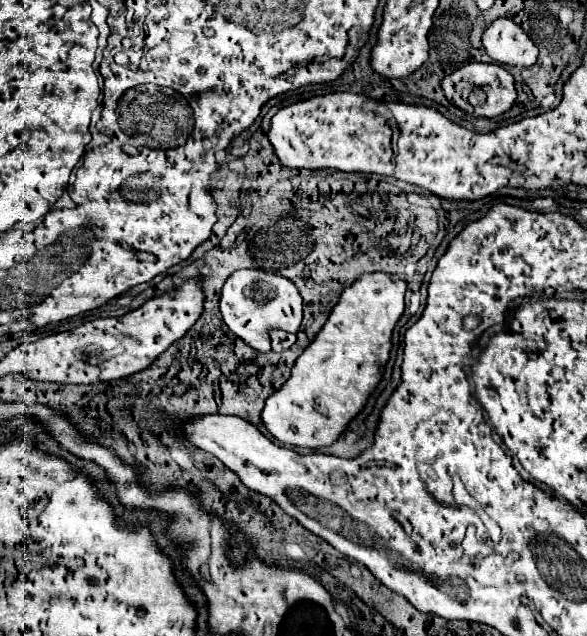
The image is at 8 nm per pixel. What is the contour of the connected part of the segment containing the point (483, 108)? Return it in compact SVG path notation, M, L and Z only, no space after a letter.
M463 66L445 76L441 88L453 106L463 112L473 112L477 118L497 118L505 114L517 100L515 80L503 66Z

